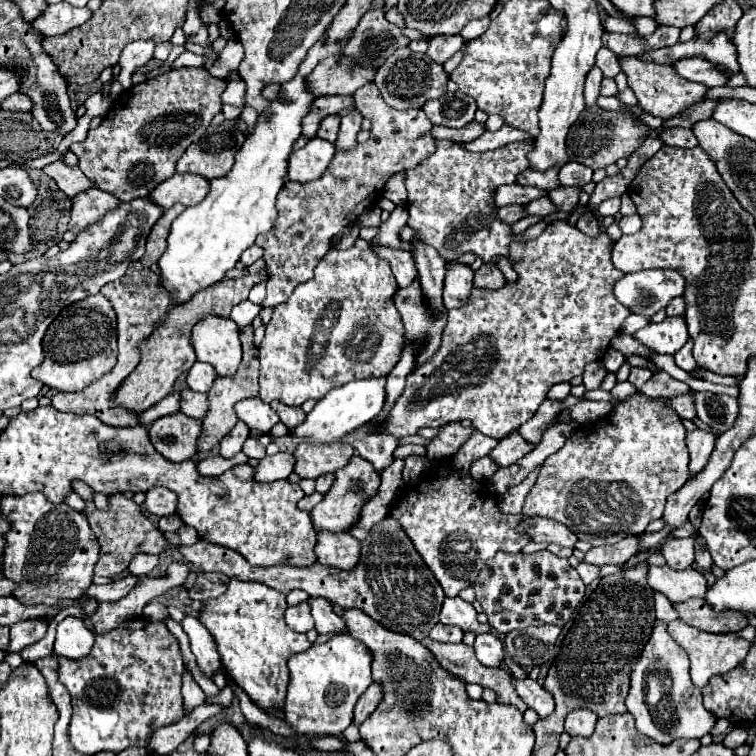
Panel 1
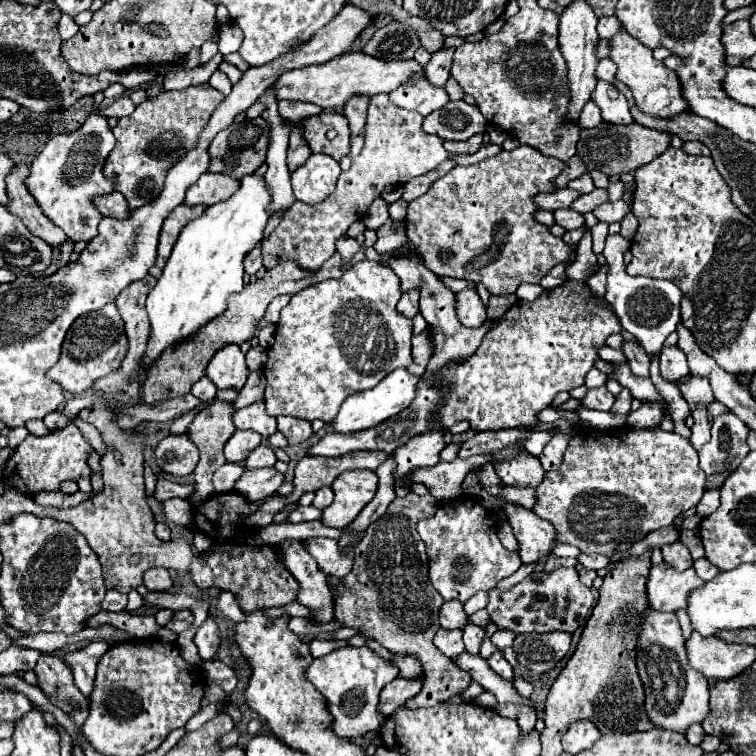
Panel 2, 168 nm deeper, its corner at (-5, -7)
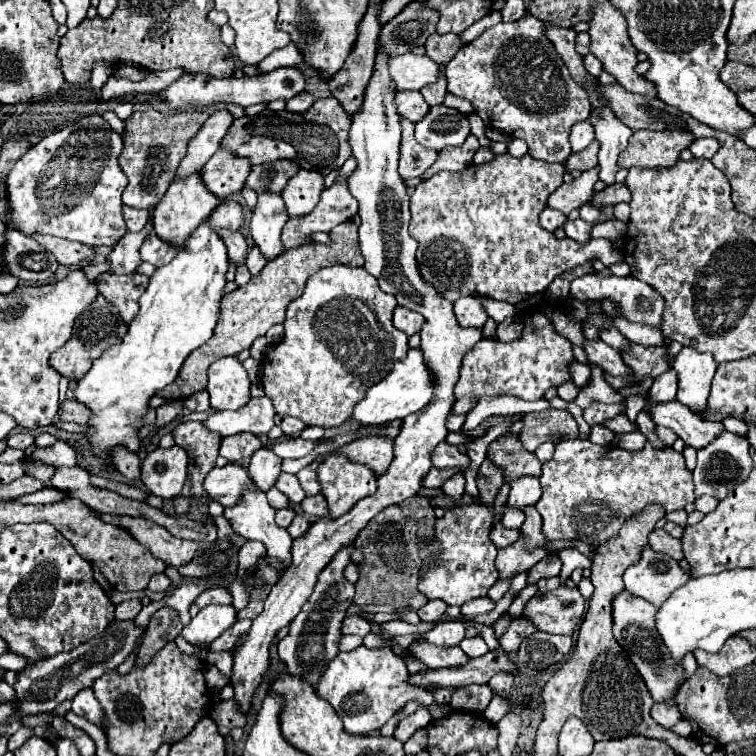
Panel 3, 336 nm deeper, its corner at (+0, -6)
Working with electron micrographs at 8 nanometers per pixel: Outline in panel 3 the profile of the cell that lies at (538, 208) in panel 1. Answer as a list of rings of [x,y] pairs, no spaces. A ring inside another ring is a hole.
[[[574,220],[574,222],[566,222],[564,224],[564,230],[566,230],[566,236],[568,238],[572,238],[572,240],[576,240],[578,244],[586,244],[586,242],[590,242],[590,232],[592,232],[592,224],[588,224],[588,222],[584,222],[584,220]]]

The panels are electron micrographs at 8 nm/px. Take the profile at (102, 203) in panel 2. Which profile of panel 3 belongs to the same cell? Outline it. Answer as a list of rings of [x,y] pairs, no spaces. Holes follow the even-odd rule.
[[[124,206],[124,218],[126,218],[126,226],[132,232],[140,232],[146,222],[150,220],[150,212],[148,210],[136,210],[130,206]]]

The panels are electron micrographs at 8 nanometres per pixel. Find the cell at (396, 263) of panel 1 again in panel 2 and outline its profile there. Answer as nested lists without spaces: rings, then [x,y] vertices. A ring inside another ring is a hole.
[[[411,289],[407,293],[401,295],[397,309],[405,315],[405,317],[415,317],[415,313],[419,311],[419,289]]]

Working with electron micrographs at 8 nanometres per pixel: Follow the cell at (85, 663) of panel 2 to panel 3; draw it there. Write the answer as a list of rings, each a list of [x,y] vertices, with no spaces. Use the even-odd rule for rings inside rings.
[[[90,688],[78,692],[78,696],[72,700],[72,712],[96,724],[98,728],[106,728],[106,720],[102,720],[102,706],[98,704]]]

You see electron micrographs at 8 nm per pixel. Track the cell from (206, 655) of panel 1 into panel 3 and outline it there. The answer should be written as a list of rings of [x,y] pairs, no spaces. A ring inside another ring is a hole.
[[[210,604],[202,608],[188,626],[184,626],[182,636],[190,644],[212,644],[224,630],[236,622],[234,606]]]

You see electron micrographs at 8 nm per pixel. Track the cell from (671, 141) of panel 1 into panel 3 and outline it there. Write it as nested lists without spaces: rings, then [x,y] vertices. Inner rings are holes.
[[[698,138],[694,140],[694,144],[690,146],[690,152],[696,158],[712,158],[718,152],[718,140],[716,138]]]

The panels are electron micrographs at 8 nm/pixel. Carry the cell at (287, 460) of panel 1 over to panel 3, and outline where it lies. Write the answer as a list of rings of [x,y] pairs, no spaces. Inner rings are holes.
[[[228,462],[224,468],[212,468],[202,484],[210,500],[220,502],[222,506],[232,506],[240,500],[244,488],[248,488],[252,480],[246,468]]]

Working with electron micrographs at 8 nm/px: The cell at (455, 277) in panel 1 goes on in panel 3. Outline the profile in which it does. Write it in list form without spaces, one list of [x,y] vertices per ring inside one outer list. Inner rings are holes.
[[[466,296],[454,302],[454,314],[462,328],[482,328],[488,320],[488,314],[480,300]]]

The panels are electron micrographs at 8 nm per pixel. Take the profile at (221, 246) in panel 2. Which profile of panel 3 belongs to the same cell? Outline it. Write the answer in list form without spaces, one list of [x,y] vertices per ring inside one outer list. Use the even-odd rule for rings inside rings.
[[[226,202],[220,204],[208,220],[204,220],[186,240],[186,248],[168,264],[162,268],[156,268],[156,272],[150,276],[150,284],[146,292],[140,296],[140,310],[134,316],[134,320],[128,324],[128,332],[122,338],[120,344],[110,346],[100,358],[94,360],[92,368],[78,380],[74,388],[74,400],[84,404],[90,410],[88,418],[88,428],[86,428],[86,442],[92,450],[92,456],[100,464],[104,472],[110,470],[112,466],[112,450],[116,446],[126,448],[128,452],[138,454],[144,446],[144,440],[140,438],[140,428],[142,418],[148,412],[148,402],[152,396],[172,384],[184,364],[184,360],[190,356],[192,350],[200,348],[206,340],[210,340],[218,314],[220,314],[220,300],[222,300],[222,288],[226,286],[224,274],[228,270],[228,252],[226,246],[222,244],[218,230],[220,228],[230,228],[230,230],[240,230],[244,222],[242,216],[242,206],[236,202]]]

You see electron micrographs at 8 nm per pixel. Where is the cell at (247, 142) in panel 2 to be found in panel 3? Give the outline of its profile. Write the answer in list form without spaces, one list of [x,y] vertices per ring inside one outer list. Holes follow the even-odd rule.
[[[322,98],[316,100],[304,114],[292,114],[288,110],[272,112],[264,110],[258,116],[244,116],[232,122],[228,134],[222,140],[222,148],[232,150],[238,156],[248,156],[252,164],[264,164],[274,160],[296,160],[306,170],[326,170],[342,166],[350,158],[348,130],[350,114],[338,104],[338,100]]]

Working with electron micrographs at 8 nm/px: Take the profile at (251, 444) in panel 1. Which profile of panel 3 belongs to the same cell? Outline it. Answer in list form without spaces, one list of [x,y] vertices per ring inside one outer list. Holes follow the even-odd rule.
[[[262,448],[252,456],[248,474],[262,492],[268,492],[282,472],[280,464],[282,464],[282,460],[270,448]]]

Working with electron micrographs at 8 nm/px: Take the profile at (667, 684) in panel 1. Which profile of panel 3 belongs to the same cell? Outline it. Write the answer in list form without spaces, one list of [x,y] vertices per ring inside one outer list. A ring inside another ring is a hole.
[[[622,590],[618,596],[614,596],[614,604],[612,604],[612,612],[614,612],[614,626],[612,626],[612,634],[618,640],[618,644],[626,650],[626,654],[630,656],[632,664],[638,668],[638,672],[642,674],[654,702],[662,702],[666,700],[678,686],[678,682],[682,680],[682,668],[672,668],[672,660],[670,654],[666,650],[666,646],[662,644],[662,638],[656,632],[656,606],[652,606],[650,602]]]

